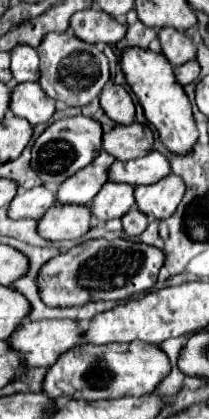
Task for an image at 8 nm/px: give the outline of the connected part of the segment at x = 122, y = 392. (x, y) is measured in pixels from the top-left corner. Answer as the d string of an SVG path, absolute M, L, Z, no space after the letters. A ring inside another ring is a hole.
M134 340L130 344L78 344L70 352L62 354L54 366L48 368L44 380L44 392L50 398L80 398L82 400L110 400L118 396L144 396L170 374L170 360L160 346Z

